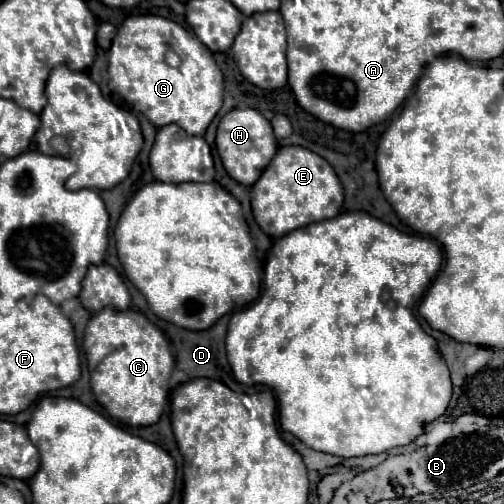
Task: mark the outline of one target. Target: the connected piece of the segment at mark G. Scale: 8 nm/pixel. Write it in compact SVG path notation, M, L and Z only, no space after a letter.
M130 16L124 20L110 48L108 74L110 90L122 96L133 112L144 114L156 128L174 122L188 134L202 136L222 106L224 80L222 72L218 72L212 52L186 28L162 16Z

